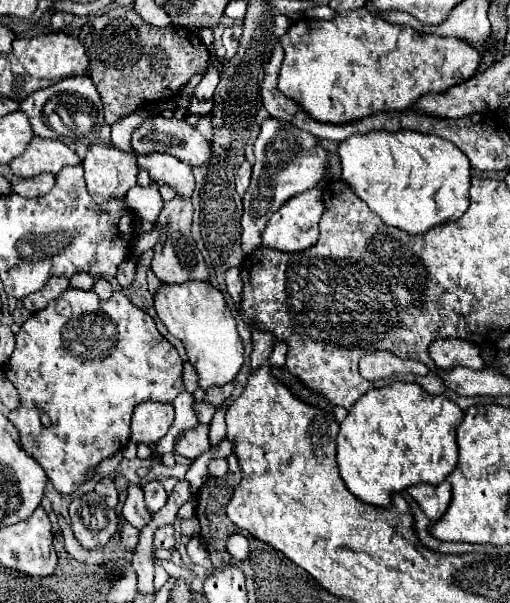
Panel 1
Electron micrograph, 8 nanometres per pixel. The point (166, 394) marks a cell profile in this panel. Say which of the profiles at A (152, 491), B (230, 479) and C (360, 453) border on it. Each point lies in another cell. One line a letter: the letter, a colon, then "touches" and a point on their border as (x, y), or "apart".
A: apart
B: apart
C: apart

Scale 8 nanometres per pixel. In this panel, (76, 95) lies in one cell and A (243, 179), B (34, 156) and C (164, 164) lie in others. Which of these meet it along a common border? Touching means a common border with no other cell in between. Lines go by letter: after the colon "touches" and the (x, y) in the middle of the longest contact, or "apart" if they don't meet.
A: apart
B: touches (55, 139)
C: apart

